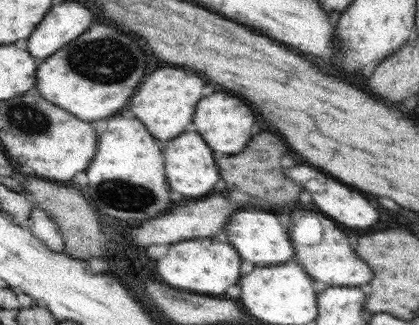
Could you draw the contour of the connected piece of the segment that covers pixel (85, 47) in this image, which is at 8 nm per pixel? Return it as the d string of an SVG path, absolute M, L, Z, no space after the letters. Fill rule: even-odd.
M102 23L92 25L82 36L64 45L56 57L41 60L35 75L37 92L80 121L110 118L118 109L126 107L146 71L146 59L138 43L114 26Z

